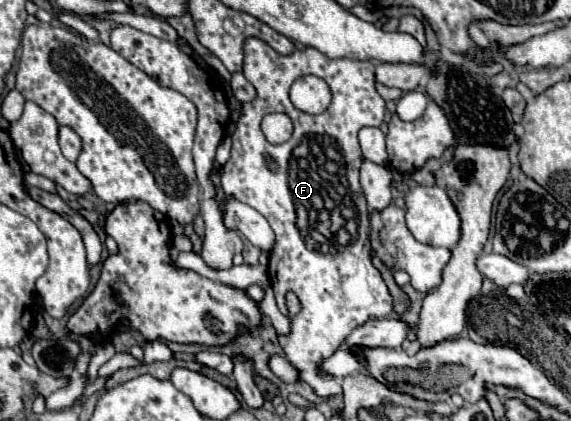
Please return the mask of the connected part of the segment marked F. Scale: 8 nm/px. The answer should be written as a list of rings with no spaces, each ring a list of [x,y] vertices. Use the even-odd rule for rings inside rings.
[[[249,37],[243,49],[243,75],[255,87],[257,97],[241,103],[241,115],[231,135],[231,159],[221,167],[221,187],[257,209],[275,233],[275,245],[269,251],[269,281],[277,307],[287,315],[287,291],[295,291],[301,301],[301,311],[291,321],[291,333],[279,337],[287,359],[303,373],[301,379],[317,397],[341,395],[339,381],[323,377],[315,365],[323,357],[331,357],[353,329],[391,311],[391,295],[371,263],[369,207],[359,185],[361,149],[357,141],[361,127],[383,123],[385,101],[375,89],[371,61],[335,61],[313,47],[279,55],[257,37]],[[303,75],[321,77],[333,93],[331,105],[319,115],[299,111],[289,101],[289,87]],[[267,113],[285,113],[293,121],[293,137],[287,143],[273,145],[265,139],[261,119]],[[267,157],[277,159],[277,169],[269,167]]]

